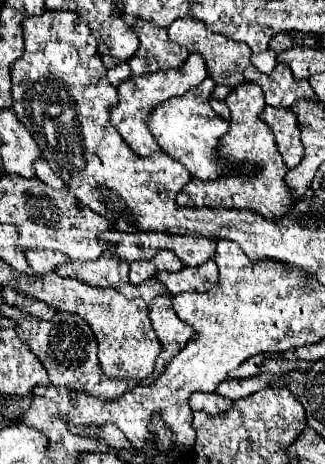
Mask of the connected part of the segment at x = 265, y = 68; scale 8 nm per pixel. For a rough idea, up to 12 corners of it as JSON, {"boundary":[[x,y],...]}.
{"boundary":[[274,52],[252,54],[252,64],[260,72],[274,70]]}

